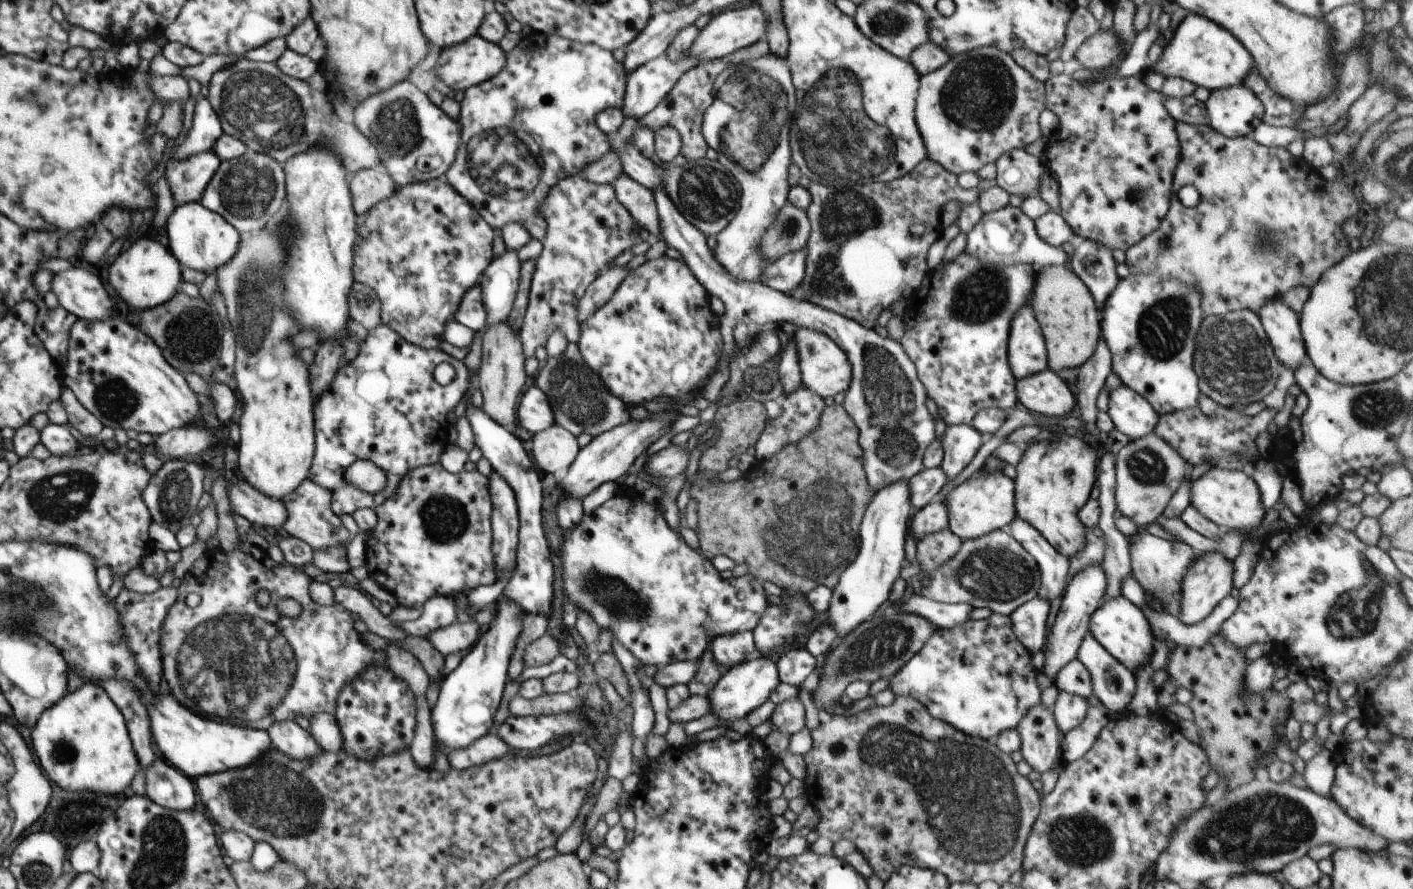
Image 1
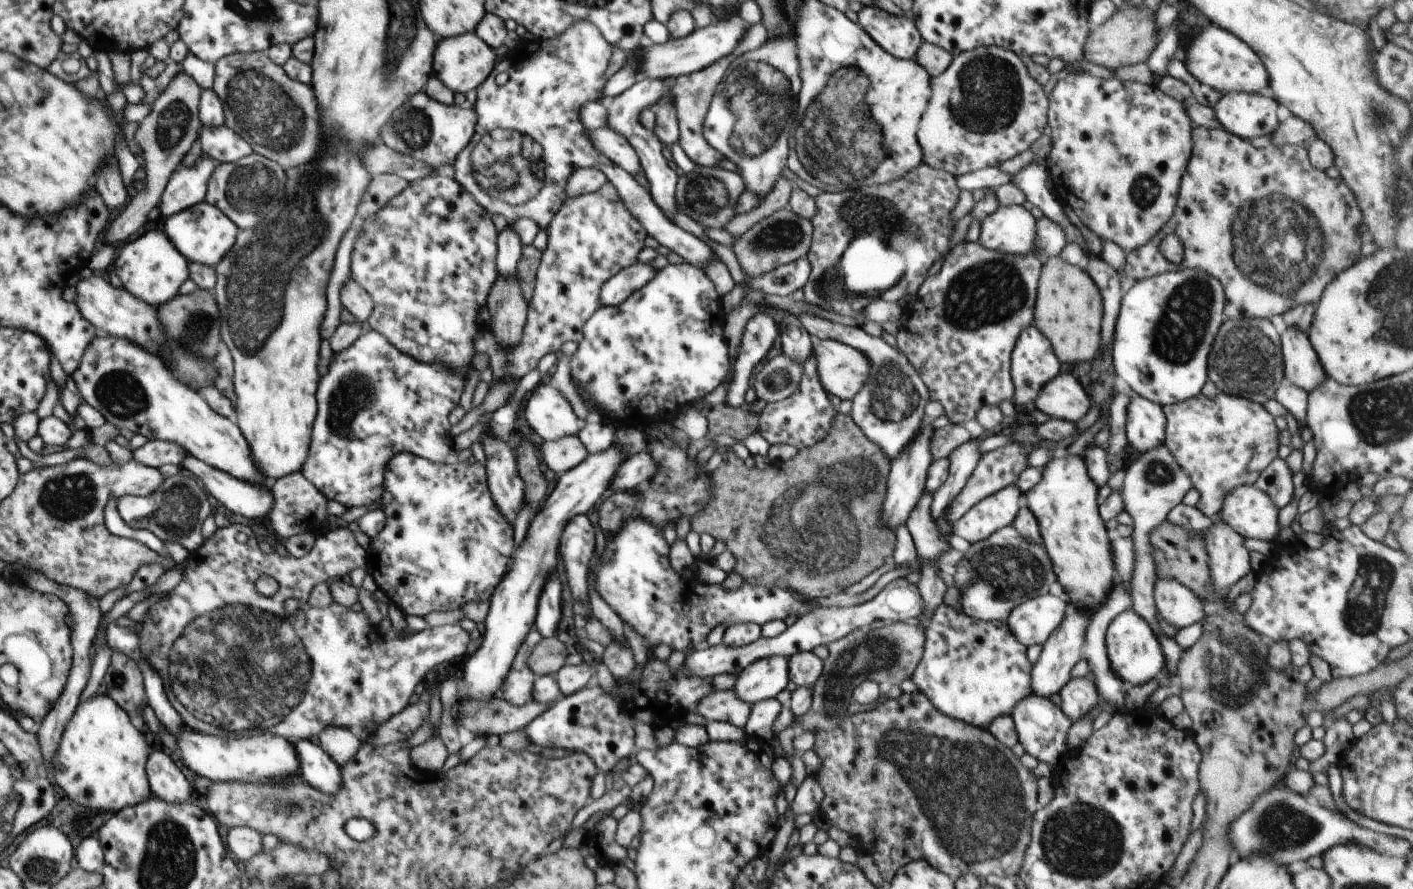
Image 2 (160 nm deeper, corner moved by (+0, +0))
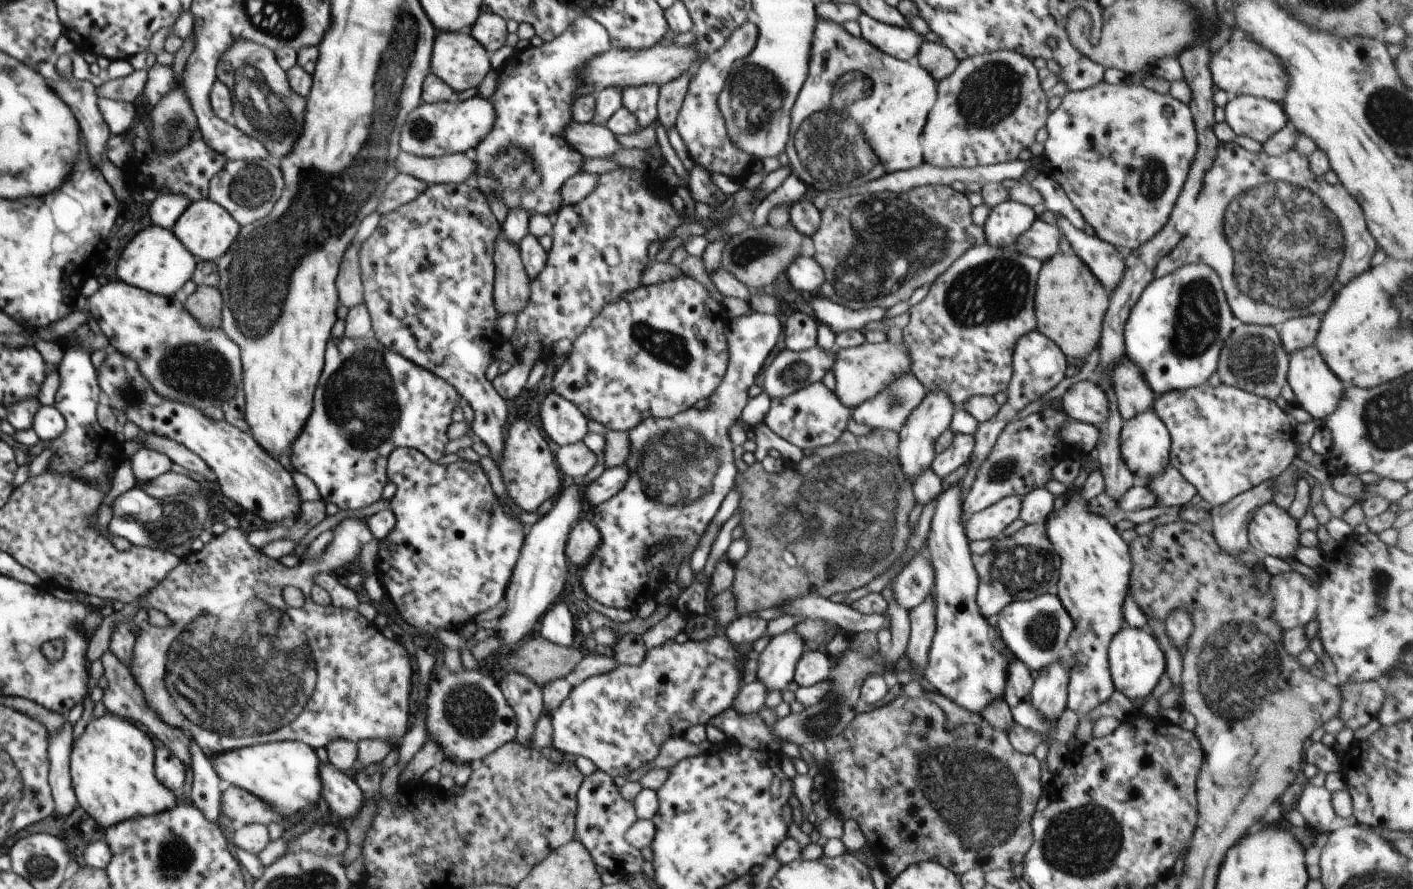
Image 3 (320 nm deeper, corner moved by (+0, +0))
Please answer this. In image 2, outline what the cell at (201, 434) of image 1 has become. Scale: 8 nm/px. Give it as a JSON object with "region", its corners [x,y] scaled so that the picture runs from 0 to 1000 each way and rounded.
{"region":[[[105,494],[103,499],[94,507],[94,515],[99,522],[110,528],[116,524],[116,522],[125,522],[127,524],[132,512],[133,510],[131,508],[130,503],[113,494]]]}

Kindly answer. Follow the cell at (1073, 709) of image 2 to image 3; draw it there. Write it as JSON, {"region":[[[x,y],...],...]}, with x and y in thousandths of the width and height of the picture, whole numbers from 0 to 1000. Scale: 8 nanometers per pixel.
{"region":[[[764,550],[753,566],[752,571],[749,574],[745,571],[747,580],[743,584],[740,583],[738,587],[741,592],[741,602],[745,616],[751,628],[748,669],[760,701],[760,706],[755,720],[756,733],[759,733],[762,738],[762,746],[757,754],[755,796],[761,801],[764,809],[770,805],[776,794],[784,789],[787,780],[790,777],[786,756],[784,730],[787,717],[795,708],[794,679],[799,666],[802,638],[799,614],[793,604],[790,594],[781,582],[771,576],[770,569],[771,565],[766,560]]]}

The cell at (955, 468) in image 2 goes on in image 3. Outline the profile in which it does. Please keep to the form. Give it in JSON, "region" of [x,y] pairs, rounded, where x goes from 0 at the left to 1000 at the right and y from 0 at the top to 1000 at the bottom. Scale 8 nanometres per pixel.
{"region":[[[679,542],[665,556],[656,604],[662,641],[660,668],[662,709],[654,762],[665,781],[678,794],[694,803],[701,790],[710,785],[713,751],[714,745],[719,740],[711,724],[703,697],[699,697],[693,687],[691,669],[694,651],[685,616],[686,607],[680,583],[681,567]]]}

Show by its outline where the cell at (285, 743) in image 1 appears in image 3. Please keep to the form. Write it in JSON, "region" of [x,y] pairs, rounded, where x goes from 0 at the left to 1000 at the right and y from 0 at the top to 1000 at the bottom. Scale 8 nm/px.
{"region":[[[234,857],[229,862],[226,859],[226,875],[229,882],[227,895],[229,897],[234,906],[235,916],[238,916],[241,921],[245,924],[245,927],[253,918],[255,911],[258,904],[258,895],[256,888],[251,877],[249,877],[246,870],[238,865]]]}

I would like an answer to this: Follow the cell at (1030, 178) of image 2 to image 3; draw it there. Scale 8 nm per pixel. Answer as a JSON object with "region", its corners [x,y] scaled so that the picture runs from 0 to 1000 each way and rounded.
{"region":[[[749,240],[749,243],[747,254],[751,259],[751,263],[756,268],[759,283],[769,296],[778,319],[785,330],[787,328],[792,321],[796,305],[795,286],[776,264],[771,265],[763,259],[753,242]]]}

